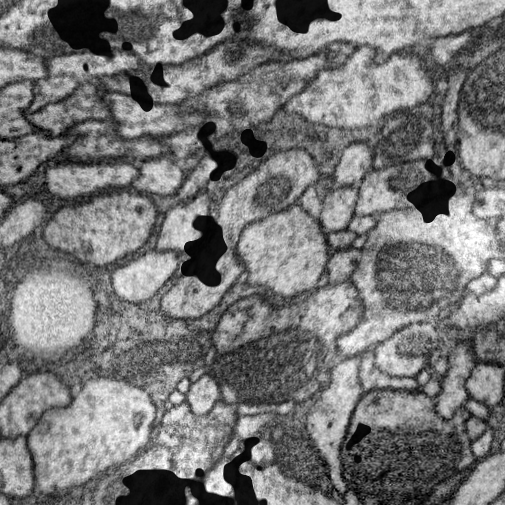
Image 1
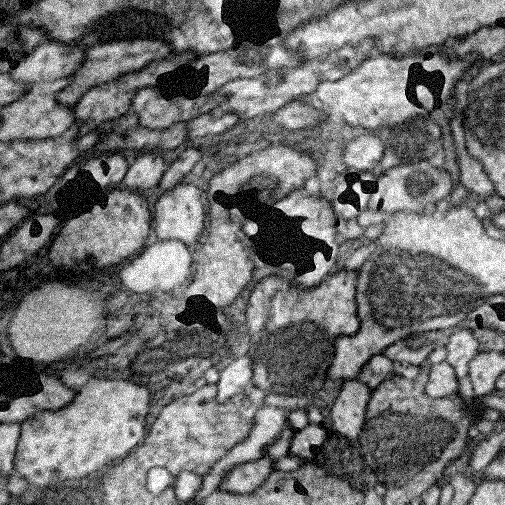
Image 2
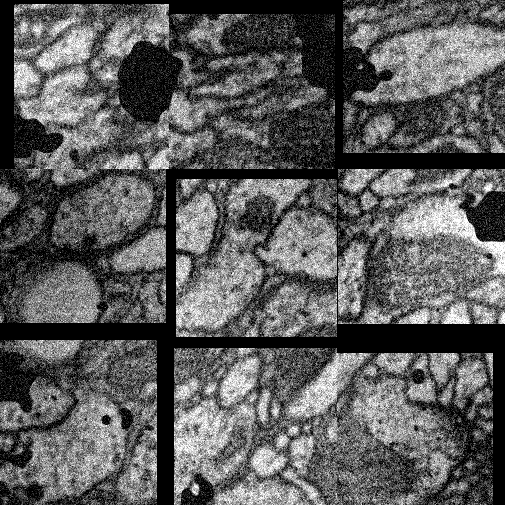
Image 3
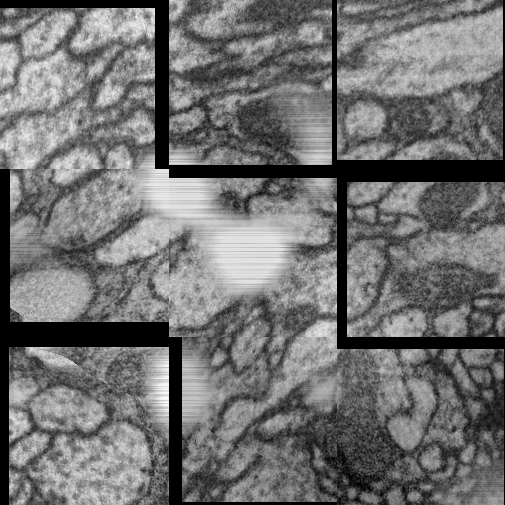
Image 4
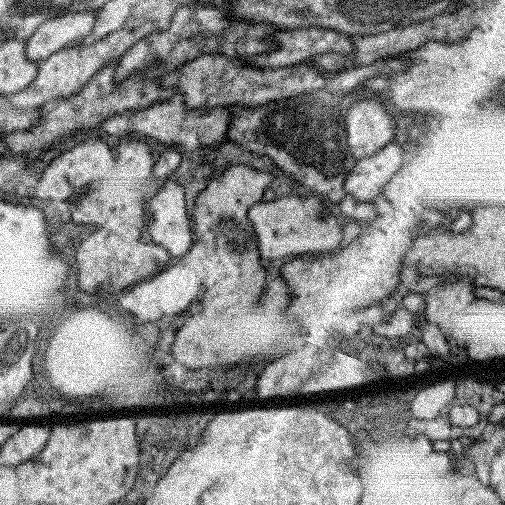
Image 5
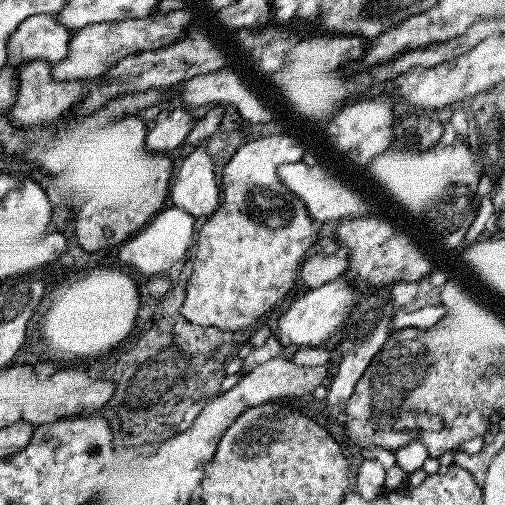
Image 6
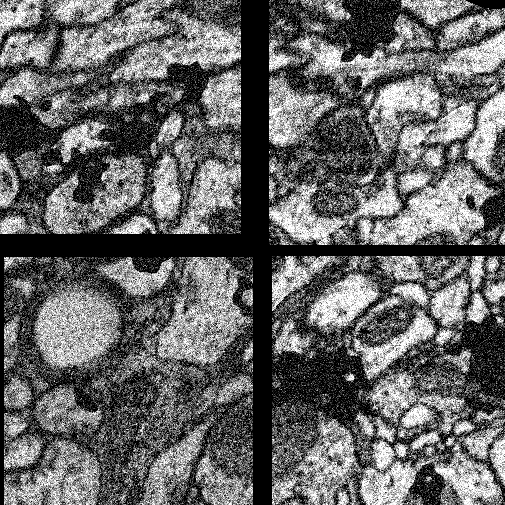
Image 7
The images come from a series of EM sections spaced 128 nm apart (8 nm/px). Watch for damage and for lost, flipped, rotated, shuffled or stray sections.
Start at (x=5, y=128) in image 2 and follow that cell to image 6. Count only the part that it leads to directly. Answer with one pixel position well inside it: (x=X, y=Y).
(x=96, y=47)

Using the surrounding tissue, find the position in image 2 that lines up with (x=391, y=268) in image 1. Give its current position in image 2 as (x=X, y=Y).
(x=390, y=277)

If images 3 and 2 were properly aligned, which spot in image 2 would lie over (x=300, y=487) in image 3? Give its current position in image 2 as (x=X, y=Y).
(x=318, y=469)

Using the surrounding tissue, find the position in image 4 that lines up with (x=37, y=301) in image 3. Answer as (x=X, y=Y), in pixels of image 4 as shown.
(x=14, y=298)

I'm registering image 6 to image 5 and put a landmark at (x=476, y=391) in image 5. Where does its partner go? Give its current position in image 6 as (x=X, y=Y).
(x=475, y=394)

